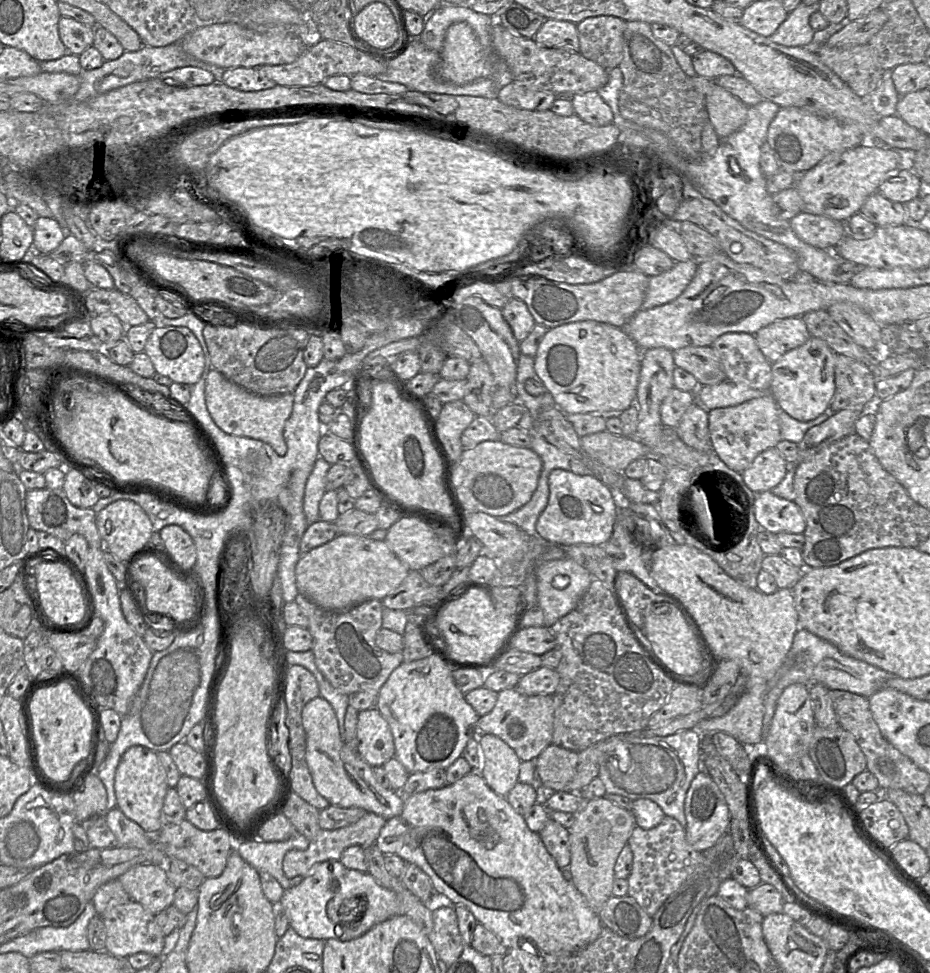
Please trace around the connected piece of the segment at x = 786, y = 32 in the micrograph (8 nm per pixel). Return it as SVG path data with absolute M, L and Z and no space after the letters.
M801 2L769 37L770 40L787 47L811 48L811 41L815 31L810 26L809 19L818 10L819 3L805 5Z

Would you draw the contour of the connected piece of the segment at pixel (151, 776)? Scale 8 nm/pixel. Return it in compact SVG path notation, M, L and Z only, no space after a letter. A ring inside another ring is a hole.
M134 745L121 756L114 777L117 807L148 834L157 834L163 825L162 807L168 788L165 769L155 751Z

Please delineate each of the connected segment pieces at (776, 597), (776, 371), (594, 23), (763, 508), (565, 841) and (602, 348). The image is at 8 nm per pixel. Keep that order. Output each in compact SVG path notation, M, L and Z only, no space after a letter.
M662 544L662 548L651 555L650 574L658 586L677 596L698 622L709 647L712 669L717 669L721 660L735 661L740 674L747 677L744 693L734 706L720 717L710 717L700 721L701 729L697 732L711 735L724 732L742 744L757 744L762 741L762 720L764 699L767 695L767 682L774 676L788 655L794 636L800 628L799 616L795 608L792 589L781 588L775 593L764 594L757 588L748 588L730 577L716 561L695 547L684 544Z
M811 336L803 345L774 362L770 393L778 406L800 422L814 420L829 410L835 394L835 356L824 340Z
M595 16L577 25L579 52L611 70L618 67L623 57L623 34L626 22L615 16Z
M772 491L756 495L754 514L761 529L773 534L781 532L803 534L806 528L804 516L798 505L794 501L774 495Z
M550 818L539 835L558 867L561 870L569 868L571 862L569 830Z
M594 320L571 322L546 332L534 356L534 370L565 414L622 412L635 403L641 351L620 327Z

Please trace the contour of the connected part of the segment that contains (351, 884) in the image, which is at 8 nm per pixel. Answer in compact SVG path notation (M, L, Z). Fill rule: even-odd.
M328 860L328 861L324 861L324 862L316 864L313 870L303 878L302 882L299 885L284 891L283 896L281 897L278 905L275 905L275 906L282 909L283 913L288 919L289 928L292 928L300 937L305 938L305 939L316 939L316 940L322 940L322 941L328 941L328 940L333 939L333 940L339 940L342 942L347 942L350 940L354 940L364 935L375 925L382 923L394 916L401 915L401 904L397 896L395 895L395 893L378 885L377 882L369 873L362 873L357 870L348 869L339 860ZM357 898L360 899L358 901L358 906L360 906L359 903L363 903L364 911L361 913L360 917L356 918L357 919L356 921L343 923L340 920L340 915L339 915L340 907L344 904L344 902L349 902L350 900L357 899Z

